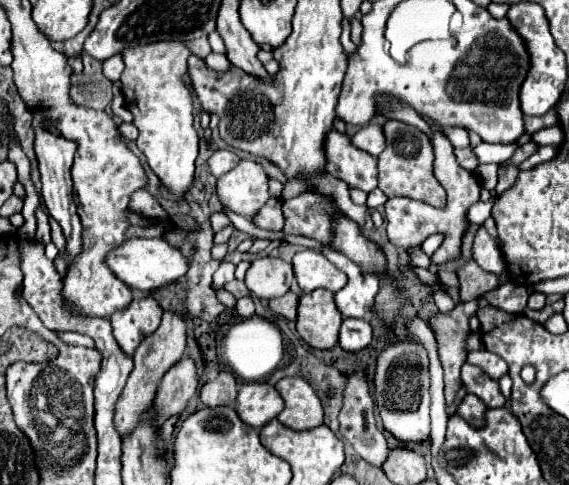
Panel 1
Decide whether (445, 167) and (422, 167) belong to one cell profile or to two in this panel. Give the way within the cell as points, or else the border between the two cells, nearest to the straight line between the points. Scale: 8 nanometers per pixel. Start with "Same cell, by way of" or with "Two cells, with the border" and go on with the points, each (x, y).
Two cells, with the border (387, 199), (406, 197), (415, 201), (426, 201), (428, 204), (438, 208), (443, 207), (446, 203), (445, 190), (433, 173), (435, 154), (431, 139)

